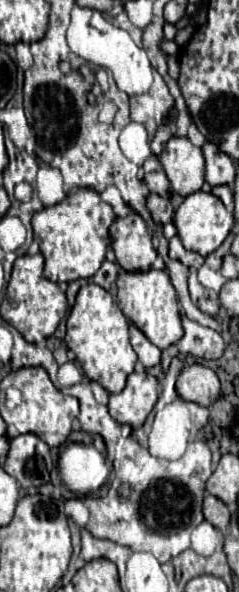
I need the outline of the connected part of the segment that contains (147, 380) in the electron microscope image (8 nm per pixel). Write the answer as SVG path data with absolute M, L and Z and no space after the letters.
M132 372L128 376L126 388L118 394L110 394L108 412L118 424L130 424L132 428L140 428L146 416L152 412L156 400L160 396L160 382L142 372Z

